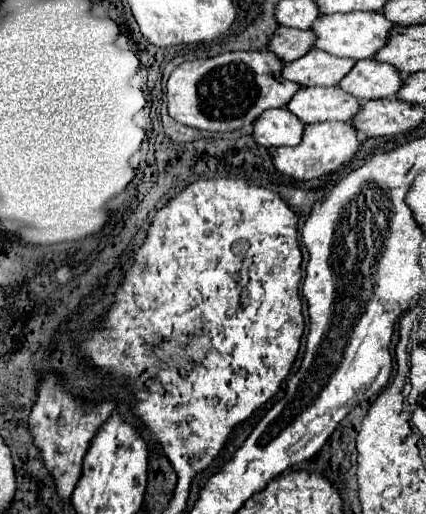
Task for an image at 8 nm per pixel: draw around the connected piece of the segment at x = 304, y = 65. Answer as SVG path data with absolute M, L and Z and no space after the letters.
M309 50L299 60L285 64L281 78L301 86L337 86L353 66L355 60L351 58L337 58L323 50Z

